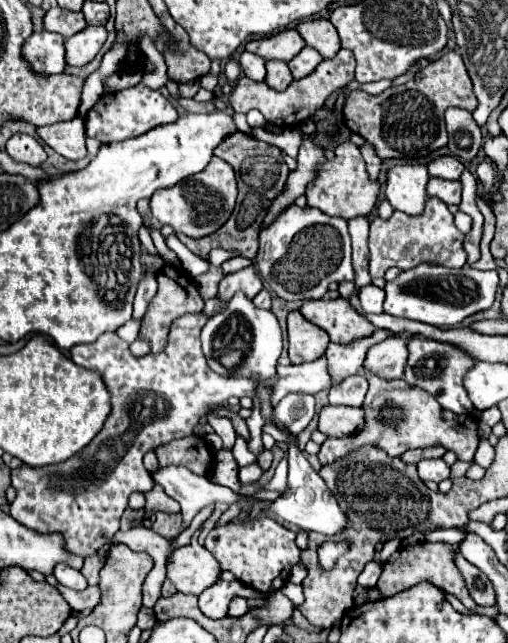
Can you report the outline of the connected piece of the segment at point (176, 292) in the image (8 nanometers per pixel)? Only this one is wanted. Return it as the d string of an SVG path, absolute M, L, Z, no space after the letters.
M163 267L157 275L157 283L159 283L159 291L153 297L153 301L149 303L149 309L145 313L145 319L143 319L141 331L139 331L139 339L149 341L151 353L159 353L161 349L165 349L169 327L173 325L175 319L179 319L181 315L187 315L187 313L201 313L203 311L203 299L199 297L197 283L183 269Z

